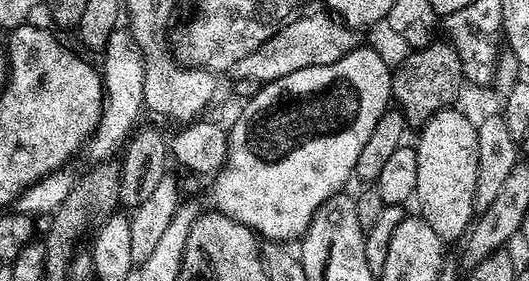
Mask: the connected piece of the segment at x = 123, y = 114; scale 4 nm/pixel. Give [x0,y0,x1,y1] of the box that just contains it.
[86,30,144,162]

